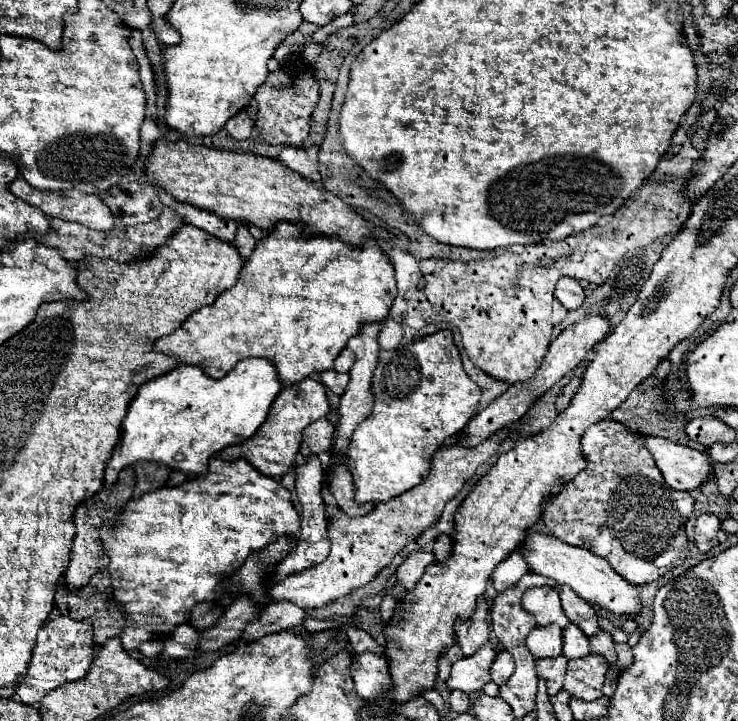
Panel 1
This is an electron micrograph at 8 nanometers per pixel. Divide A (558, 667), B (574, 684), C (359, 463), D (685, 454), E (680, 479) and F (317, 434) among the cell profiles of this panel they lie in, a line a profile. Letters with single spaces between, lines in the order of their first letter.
A
B
C
D E
F

